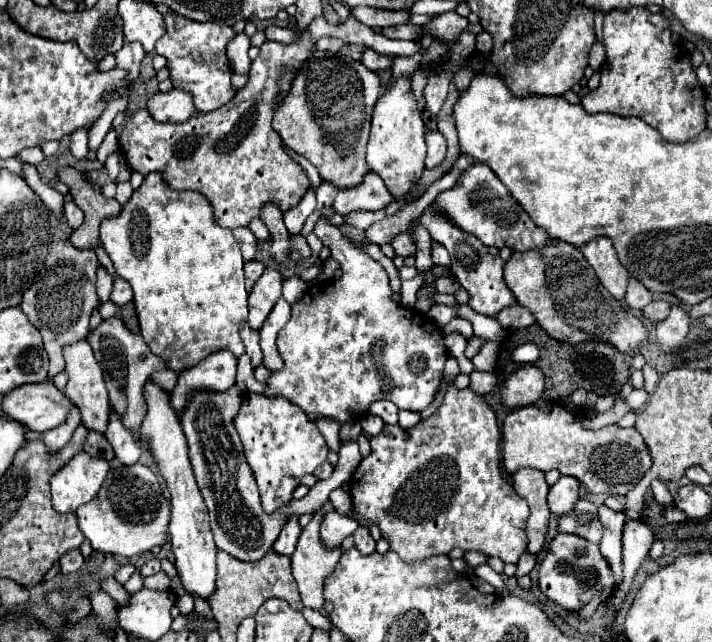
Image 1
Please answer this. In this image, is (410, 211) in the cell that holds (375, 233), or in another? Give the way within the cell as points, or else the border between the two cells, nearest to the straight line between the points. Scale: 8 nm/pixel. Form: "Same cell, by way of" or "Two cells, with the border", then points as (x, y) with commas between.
Same cell, by way of (393, 228)

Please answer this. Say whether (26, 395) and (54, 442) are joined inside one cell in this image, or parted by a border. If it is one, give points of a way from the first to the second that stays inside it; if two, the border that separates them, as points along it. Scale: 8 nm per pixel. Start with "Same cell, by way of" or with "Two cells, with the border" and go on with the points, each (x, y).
Two cells, with the border (41, 435), (48, 430), (52, 430), (52, 428), (61, 426), (75, 407)

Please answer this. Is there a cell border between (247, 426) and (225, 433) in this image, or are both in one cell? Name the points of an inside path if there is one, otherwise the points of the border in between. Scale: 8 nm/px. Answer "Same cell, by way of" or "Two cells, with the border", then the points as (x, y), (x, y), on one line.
Two cells, with the border (243, 393), (242, 403), (236, 417), (233, 419), (233, 423), (243, 446), (246, 462), (250, 465), (256, 479), (262, 505)

